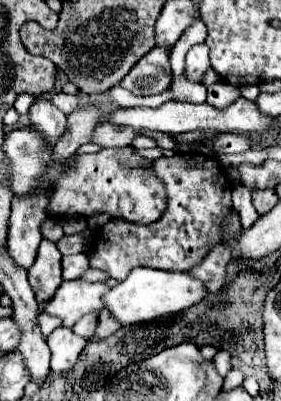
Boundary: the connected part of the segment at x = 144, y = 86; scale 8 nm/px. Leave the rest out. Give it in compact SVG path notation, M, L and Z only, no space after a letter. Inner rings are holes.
M154 47L146 53L126 75L120 87L132 91L134 95L156 95L170 87L170 51L166 47Z

